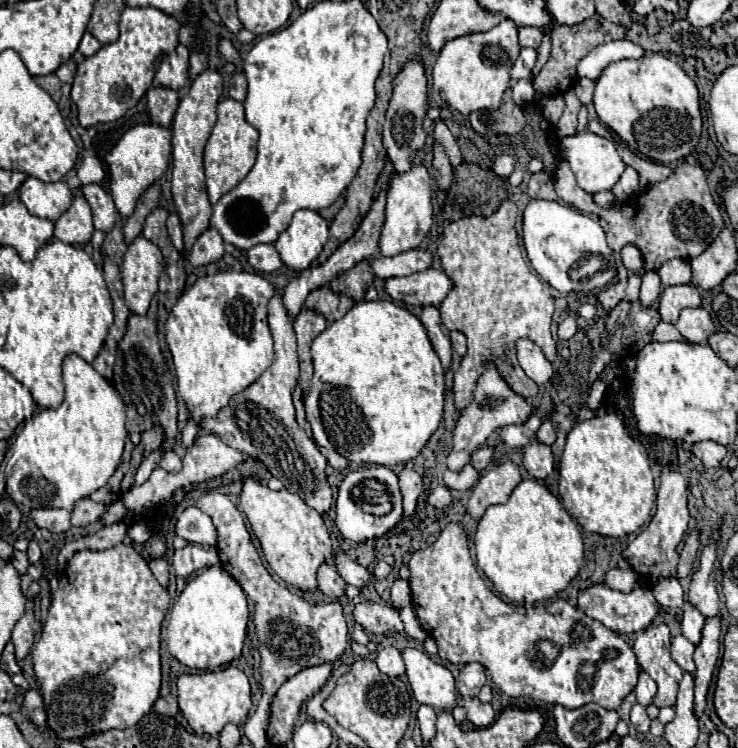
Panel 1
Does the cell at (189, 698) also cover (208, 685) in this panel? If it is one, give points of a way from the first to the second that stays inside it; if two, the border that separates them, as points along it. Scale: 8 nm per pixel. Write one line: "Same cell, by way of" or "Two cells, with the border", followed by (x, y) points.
Same cell, by way of (197, 689)

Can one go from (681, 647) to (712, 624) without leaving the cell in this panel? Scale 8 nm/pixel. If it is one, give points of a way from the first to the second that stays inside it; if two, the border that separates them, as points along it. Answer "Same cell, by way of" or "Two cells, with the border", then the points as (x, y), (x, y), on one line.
Two cells, with the border (693, 675), (696, 673), (696, 665), (693, 659), (695, 645)

